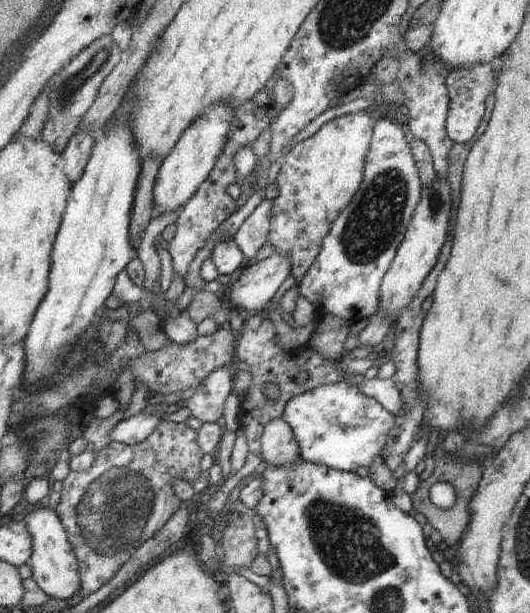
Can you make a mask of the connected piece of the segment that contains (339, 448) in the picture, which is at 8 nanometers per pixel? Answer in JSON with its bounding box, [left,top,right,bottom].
[281,377,396,472]

